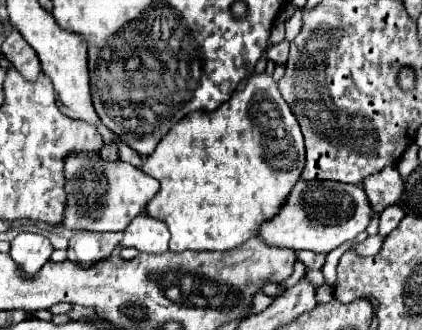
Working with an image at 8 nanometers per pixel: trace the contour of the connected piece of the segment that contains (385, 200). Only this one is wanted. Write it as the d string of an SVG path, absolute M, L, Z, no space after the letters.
M386 166L382 172L368 176L362 188L366 190L372 210L382 212L384 208L400 202L402 192L404 192L404 178L400 176L396 166Z

